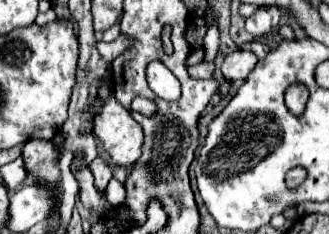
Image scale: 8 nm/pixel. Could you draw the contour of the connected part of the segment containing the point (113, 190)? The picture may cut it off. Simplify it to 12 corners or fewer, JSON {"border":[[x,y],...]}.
{"border":[[112,178],[106,199],[114,207],[125,200],[124,185]]}

